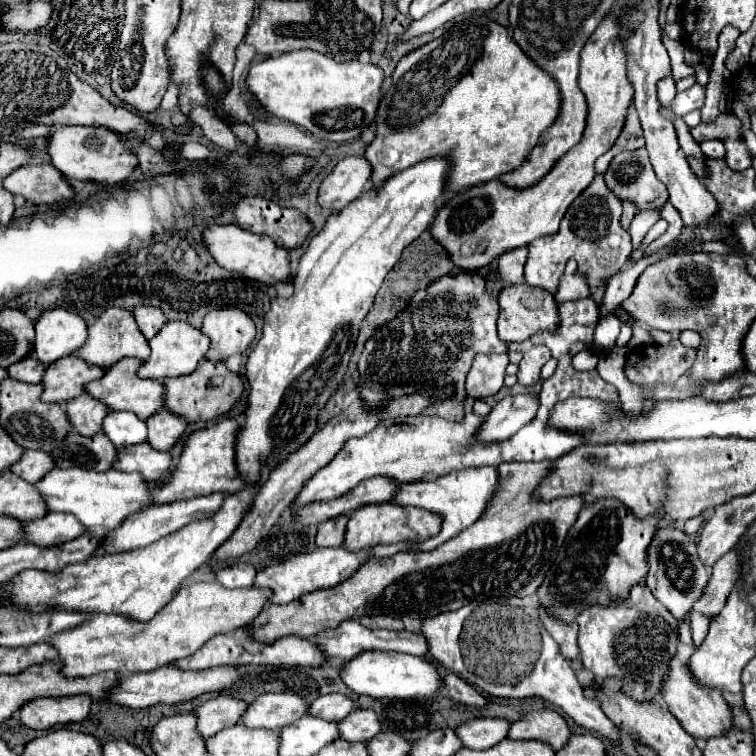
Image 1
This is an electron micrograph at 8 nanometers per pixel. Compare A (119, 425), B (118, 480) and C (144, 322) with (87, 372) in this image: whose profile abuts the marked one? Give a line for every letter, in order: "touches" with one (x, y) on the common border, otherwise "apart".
A: apart
B: apart
C: apart

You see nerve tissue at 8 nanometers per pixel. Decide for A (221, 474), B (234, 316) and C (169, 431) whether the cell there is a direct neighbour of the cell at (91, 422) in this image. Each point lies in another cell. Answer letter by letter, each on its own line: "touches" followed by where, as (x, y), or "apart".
A: apart
B: apart
C: apart

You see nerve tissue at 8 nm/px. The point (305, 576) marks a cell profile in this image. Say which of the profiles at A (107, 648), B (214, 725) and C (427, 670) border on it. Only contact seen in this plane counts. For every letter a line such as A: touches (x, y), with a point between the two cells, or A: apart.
A: touches (267, 588)
B: apart
C: apart

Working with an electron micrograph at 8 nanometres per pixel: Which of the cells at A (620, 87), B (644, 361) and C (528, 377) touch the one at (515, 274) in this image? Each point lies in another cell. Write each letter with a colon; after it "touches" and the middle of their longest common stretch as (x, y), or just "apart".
A: touches (512, 250)
B: apart
C: apart

